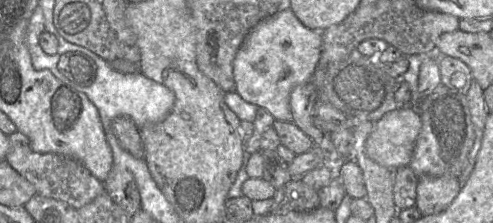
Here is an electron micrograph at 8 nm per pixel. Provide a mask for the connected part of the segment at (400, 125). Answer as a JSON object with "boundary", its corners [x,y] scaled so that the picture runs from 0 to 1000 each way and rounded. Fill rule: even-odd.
{"boundary":[[[809,471],[759,556],[740,637],[751,713],[795,767],[830,740],[854,583],[846,484]]]}

